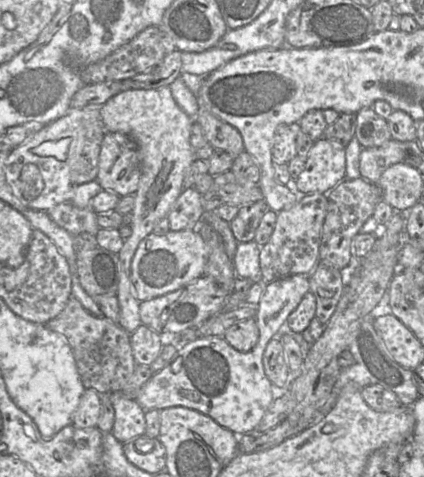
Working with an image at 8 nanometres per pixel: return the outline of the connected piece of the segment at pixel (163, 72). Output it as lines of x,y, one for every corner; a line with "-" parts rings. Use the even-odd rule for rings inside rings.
175,50
151,69
127,80
122,80
123,91
133,89
158,89
169,86
182,73
181,51

